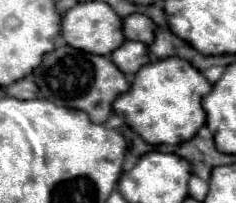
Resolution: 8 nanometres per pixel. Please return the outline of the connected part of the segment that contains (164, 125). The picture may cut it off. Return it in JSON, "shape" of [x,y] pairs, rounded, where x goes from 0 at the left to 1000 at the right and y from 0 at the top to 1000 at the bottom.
{"shape":[[[716,281],[606,320],[555,409],[555,438],[479,498],[479,547],[631,714],[758,714],[826,675],[826,655],[869,616],[852,488],[886,438],[894,409],[818,320],[801,320],[801,300]]]}

